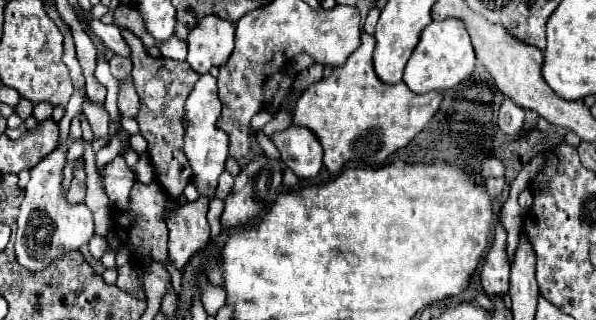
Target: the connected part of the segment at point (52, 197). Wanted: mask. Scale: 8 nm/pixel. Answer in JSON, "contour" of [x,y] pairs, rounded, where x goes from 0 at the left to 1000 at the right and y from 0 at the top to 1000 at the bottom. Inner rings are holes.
{"contour":[[[134,369],[121,375],[114,431],[101,450],[91,475],[84,475],[57,531],[50,531],[50,569],[44,581],[44,619],[34,644],[30,669],[30,725],[27,725],[27,806],[47,844],[74,844],[84,819],[117,781],[131,781],[138,763],[158,731],[158,681],[151,650],[141,631],[114,638],[114,594],[107,594],[107,519],[111,519],[111,475],[124,438],[138,431],[134,413]]]}

